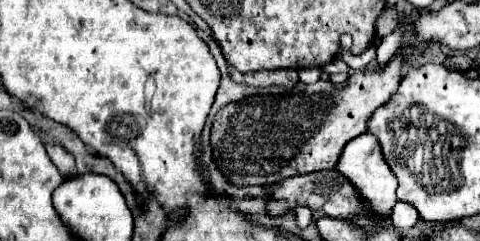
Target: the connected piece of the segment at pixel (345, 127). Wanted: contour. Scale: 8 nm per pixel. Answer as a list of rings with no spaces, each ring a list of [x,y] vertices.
[[[402,46],[400,52],[382,68],[366,70],[366,72],[352,72],[350,78],[344,84],[332,84],[326,80],[318,80],[314,84],[302,84],[298,82],[290,90],[274,88],[270,94],[256,94],[250,98],[244,98],[242,102],[232,102],[230,106],[224,106],[212,124],[212,148],[214,158],[220,166],[220,170],[228,176],[230,182],[236,186],[272,186],[278,184],[290,176],[302,176],[318,170],[332,170],[342,154],[342,148],[348,140],[356,138],[358,134],[366,132],[366,124],[376,108],[386,104],[392,94],[398,90],[402,74],[402,62],[406,58],[422,56],[424,52],[416,46]]]

